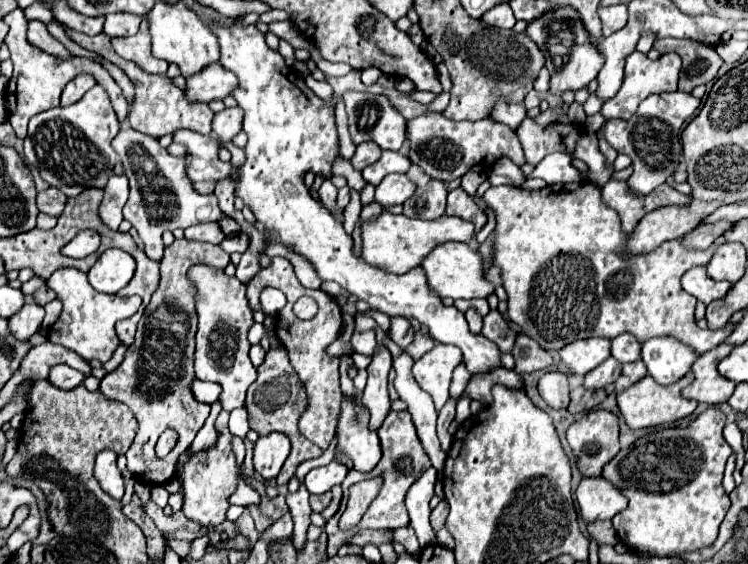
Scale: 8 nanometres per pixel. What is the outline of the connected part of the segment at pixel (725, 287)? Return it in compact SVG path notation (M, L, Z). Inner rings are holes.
M703 266L691 268L683 274L683 288L695 296L697 300L701 300L703 304L711 304L715 300L721 300L729 290L731 284L729 282L715 282L707 276Z

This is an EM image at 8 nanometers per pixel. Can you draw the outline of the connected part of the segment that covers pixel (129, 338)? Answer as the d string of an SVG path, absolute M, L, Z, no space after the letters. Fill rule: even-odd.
M137 312L137 314L131 316L129 320L117 322L115 330L117 330L117 338L121 340L121 344L125 344L125 346L131 346L131 344L133 344L133 336L135 336L135 328L137 328L139 318L141 318L141 314Z

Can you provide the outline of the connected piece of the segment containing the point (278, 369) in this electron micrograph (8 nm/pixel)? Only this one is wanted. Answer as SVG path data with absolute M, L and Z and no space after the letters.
M283 346L271 348L265 356L265 362L257 368L257 372L259 372L259 378L253 382L253 386L249 386L247 400L245 400L245 408L249 412L249 428L261 436L269 434L269 432L283 432L291 440L291 453L277 476L277 486L283 486L293 478L293 474L301 462L321 456L321 448L313 446L297 430L297 422L299 422L303 410L307 410L309 400L307 400L301 380L297 378L295 370L287 358L287 350Z

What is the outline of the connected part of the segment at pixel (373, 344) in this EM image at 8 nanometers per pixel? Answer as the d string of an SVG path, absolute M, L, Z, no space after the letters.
M367 330L367 332L353 332L351 336L351 344L353 348L359 352L359 354L367 354L371 356L377 348L377 340L375 340L375 332L373 330Z

